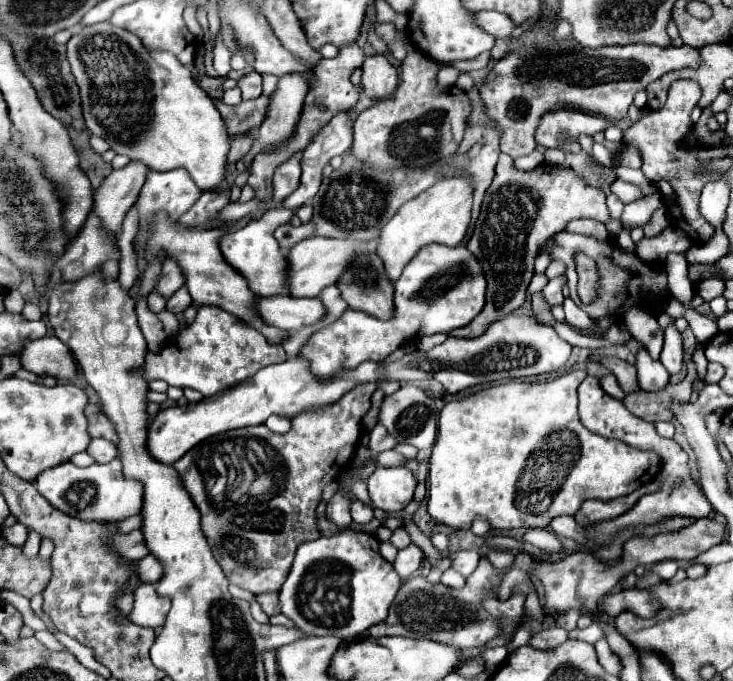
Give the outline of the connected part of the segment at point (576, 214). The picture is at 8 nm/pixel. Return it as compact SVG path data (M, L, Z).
M507 155L499 157L495 179L485 193L481 215L475 223L475 231L467 243L485 271L487 277L487 303L483 311L465 327L453 329L449 337L479 337L491 321L505 317L519 309L525 301L527 285L533 277L533 261L537 249L553 235L567 227L573 219L595 219L601 223L609 221L605 205L605 193L597 187L589 187L573 171L541 163L531 171L519 171L513 159Z

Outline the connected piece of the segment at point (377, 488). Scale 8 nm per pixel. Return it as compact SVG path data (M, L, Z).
M403 465L389 469L377 467L367 479L367 483L373 507L383 509L387 513L397 513L405 509L411 503L417 487L415 475Z

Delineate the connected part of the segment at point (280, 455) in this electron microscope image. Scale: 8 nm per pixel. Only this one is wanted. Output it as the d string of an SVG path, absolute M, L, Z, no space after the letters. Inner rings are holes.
M373 383L357 385L355 389L345 393L337 403L317 409L317 413L305 411L297 415L293 419L291 431L287 431L285 435L277 435L269 431L265 425L233 429L201 441L201 445L195 445L177 463L173 463L173 467L181 473L181 479L191 499L201 511L201 527L207 541L213 547L213 555L233 585L247 589L253 595L279 591L289 573L289 565L293 563L297 545L321 537L315 517L315 509L321 501L321 491L327 483L342 475L350 465L355 445L359 443L361 437L361 419L371 405L369 399L375 387L377 385ZM255 479L267 481L271 487L251 489Z

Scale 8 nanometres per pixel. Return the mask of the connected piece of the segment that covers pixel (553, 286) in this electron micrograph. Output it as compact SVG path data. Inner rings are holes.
M555 277L555 279L551 279L551 281L543 287L541 295L543 295L543 299L547 301L549 307L553 307L553 305L561 305L561 303L563 303L563 299L565 299L563 293L561 293L563 285L565 285L565 277Z

